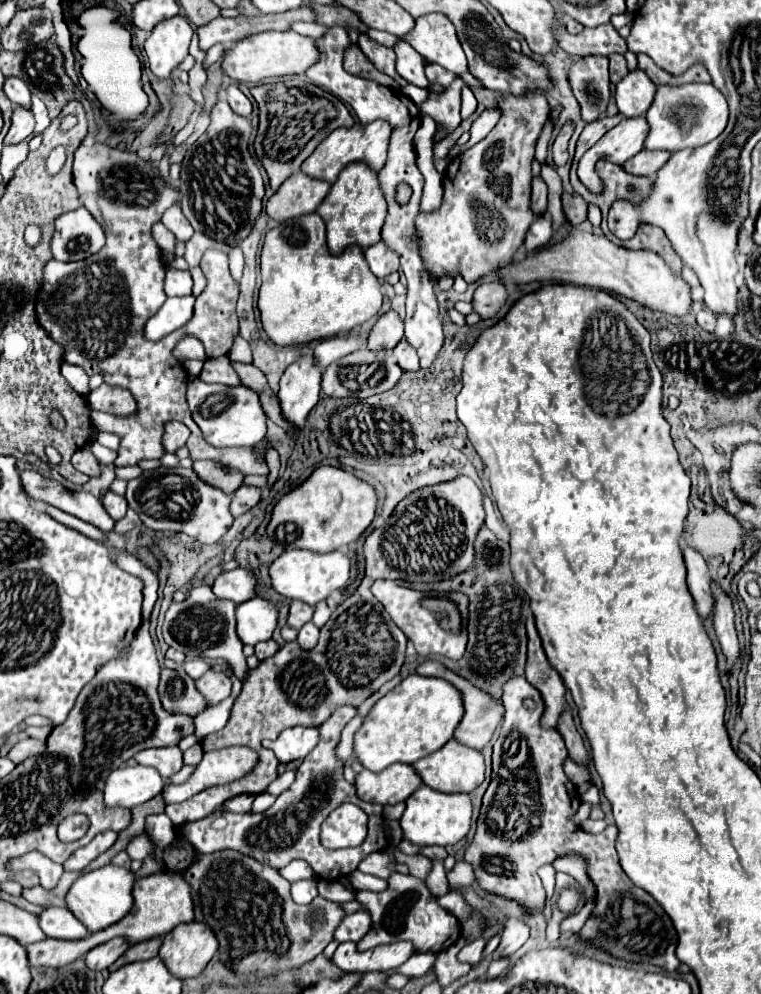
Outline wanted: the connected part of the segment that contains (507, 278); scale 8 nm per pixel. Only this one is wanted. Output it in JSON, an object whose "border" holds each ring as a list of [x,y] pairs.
{"border":[[[571,226],[569,236],[553,246],[545,246],[527,254],[525,260],[513,260],[503,268],[495,268],[497,278],[503,284],[525,284],[525,282],[565,282],[565,284],[581,284],[591,288],[609,290],[621,294],[625,298],[637,300],[653,310],[683,316],[691,306],[691,292],[687,282],[681,276],[673,276],[669,266],[655,252],[649,250],[627,250],[623,246],[613,244],[605,236],[595,236],[591,232],[583,232],[577,226]]]}

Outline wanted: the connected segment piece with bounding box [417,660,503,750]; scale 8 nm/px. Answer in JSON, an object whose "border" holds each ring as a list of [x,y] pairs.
{"border":[[[427,660],[427,662],[423,662],[423,664],[417,666],[417,674],[421,674],[421,676],[431,676],[431,678],[443,678],[443,680],[447,680],[449,684],[453,684],[455,688],[459,688],[459,692],[461,692],[461,696],[463,696],[465,714],[463,714],[463,720],[459,722],[459,728],[455,728],[455,736],[453,736],[453,738],[455,738],[459,744],[469,744],[469,748],[481,750],[481,748],[491,740],[491,736],[493,736],[493,732],[495,732],[501,716],[503,716],[503,708],[501,708],[491,696],[487,696],[485,692],[481,692],[479,688],[475,688],[471,682],[467,682],[467,680],[463,680],[461,676],[457,676],[455,672],[447,670],[441,662]]]}

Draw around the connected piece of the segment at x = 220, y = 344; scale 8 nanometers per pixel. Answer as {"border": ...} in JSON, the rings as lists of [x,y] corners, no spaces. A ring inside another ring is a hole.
{"border":[[[81,144],[75,150],[73,184],[77,186],[81,204],[101,224],[107,242],[101,252],[89,260],[49,260],[43,268],[43,282],[37,292],[35,310],[39,326],[57,344],[63,344],[65,362],[83,368],[89,376],[101,374],[105,384],[127,388],[137,400],[139,414],[133,418],[117,418],[111,414],[105,414],[107,418],[91,418],[95,428],[113,432],[121,438],[115,466],[133,466],[139,460],[163,456],[163,424],[169,420],[179,420],[191,430],[185,446],[189,448],[189,458],[193,462],[213,460],[219,466],[239,470],[245,476],[265,476],[269,472],[267,464],[259,462],[251,448],[213,448],[203,440],[185,400],[187,372],[171,354],[177,340],[185,334],[193,334],[203,342],[208,358],[229,352],[233,334],[239,334],[236,312],[239,286],[231,278],[228,254],[221,250],[207,250],[203,254],[200,267],[207,278],[207,286],[195,300],[191,320],[159,342],[149,342],[143,338],[143,326],[167,298],[163,292],[165,264],[161,260],[159,246],[151,238],[151,226],[161,220],[163,212],[173,202],[179,200],[179,192],[167,188],[153,166],[149,178],[149,162],[141,160],[137,154],[115,150],[105,144]],[[211,330],[215,332],[213,340]]]}

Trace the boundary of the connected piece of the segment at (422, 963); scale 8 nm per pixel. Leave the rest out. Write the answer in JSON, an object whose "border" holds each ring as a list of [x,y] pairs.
{"border":[[[413,954],[402,966],[385,972],[388,976],[403,974],[410,978],[420,977],[433,967],[437,954]]]}

